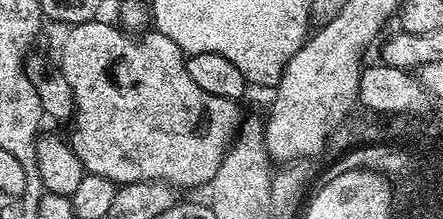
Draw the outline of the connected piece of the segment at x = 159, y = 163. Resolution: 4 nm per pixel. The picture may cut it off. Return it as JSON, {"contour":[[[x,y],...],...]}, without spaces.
{"contour":[[[101,20],[72,26],[61,45],[59,68],[67,83],[71,83],[73,92],[73,154],[81,160],[86,173],[106,177],[118,187],[141,182],[165,182],[172,187],[182,185],[185,189],[208,186],[243,120],[243,113],[237,110],[238,102],[207,95],[207,91],[187,75],[186,54],[171,43],[167,35],[149,31],[146,37],[136,41]]]}

